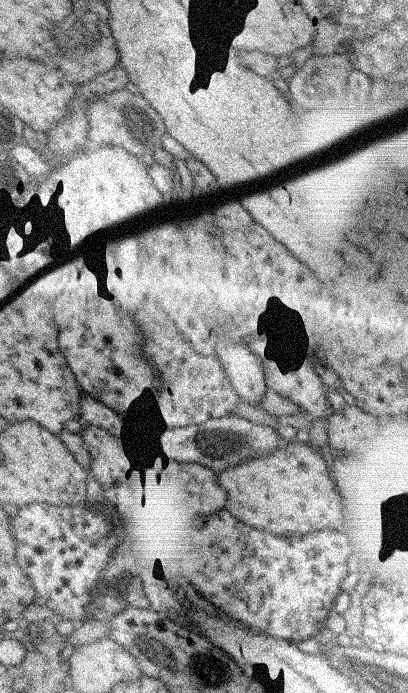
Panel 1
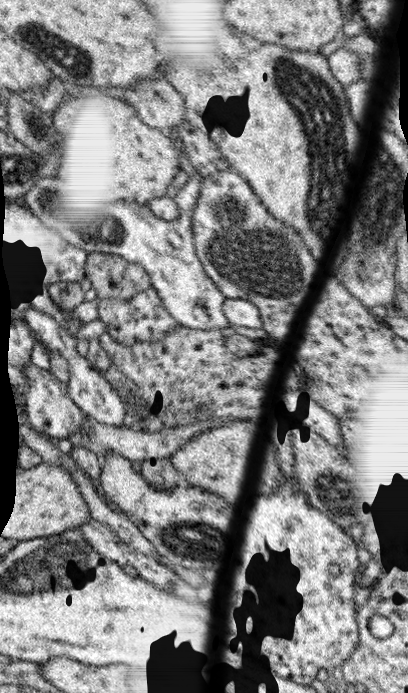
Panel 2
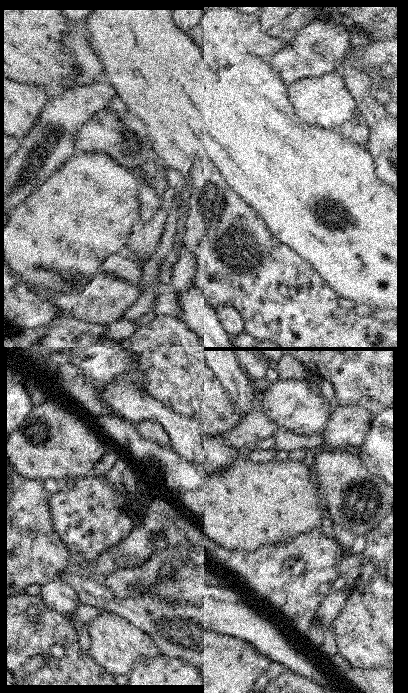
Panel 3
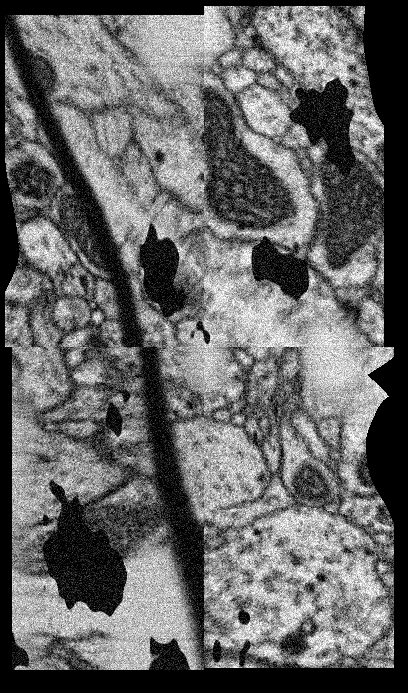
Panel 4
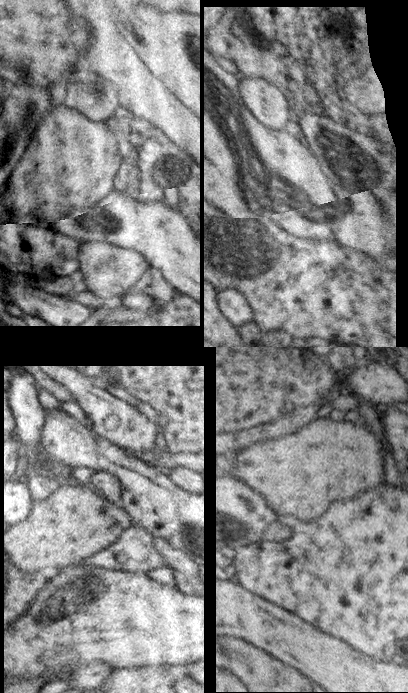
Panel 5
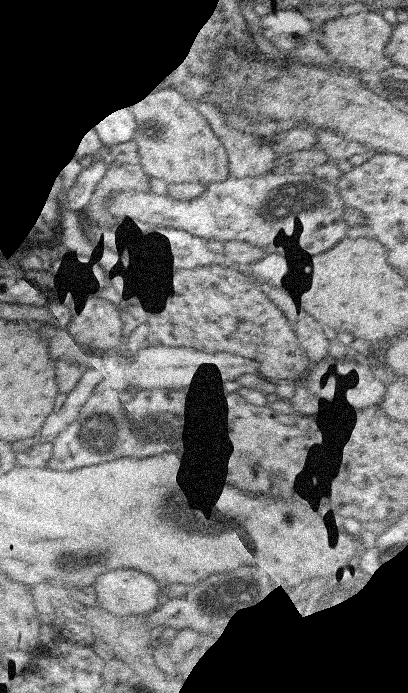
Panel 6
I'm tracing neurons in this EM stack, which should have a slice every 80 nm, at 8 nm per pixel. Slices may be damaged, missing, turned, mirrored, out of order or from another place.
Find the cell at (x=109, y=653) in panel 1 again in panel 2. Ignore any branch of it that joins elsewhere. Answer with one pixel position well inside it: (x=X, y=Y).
(x=101, y=688)

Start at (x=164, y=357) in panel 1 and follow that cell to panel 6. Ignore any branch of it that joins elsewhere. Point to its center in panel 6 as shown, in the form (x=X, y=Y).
(x=218, y=310)

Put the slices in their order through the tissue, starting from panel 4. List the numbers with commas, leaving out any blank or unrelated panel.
4, 2, 5, 6, 3, 1

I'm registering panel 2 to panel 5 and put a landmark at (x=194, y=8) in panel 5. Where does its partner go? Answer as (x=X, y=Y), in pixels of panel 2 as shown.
(x=298, y=37)

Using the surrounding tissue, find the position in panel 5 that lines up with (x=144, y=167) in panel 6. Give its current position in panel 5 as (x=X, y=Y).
(x=62, y=482)

